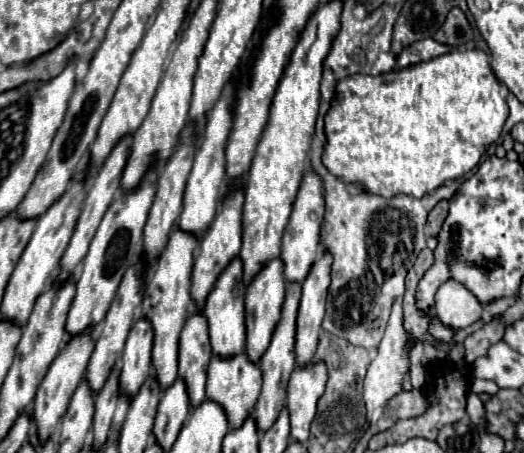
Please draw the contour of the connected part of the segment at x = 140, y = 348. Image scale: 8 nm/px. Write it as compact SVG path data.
M141 317L137 323L133 323L125 349L123 349L123 365L121 365L121 389L133 397L143 381L147 379L147 373L151 371L151 349L153 349L153 327L151 323Z

